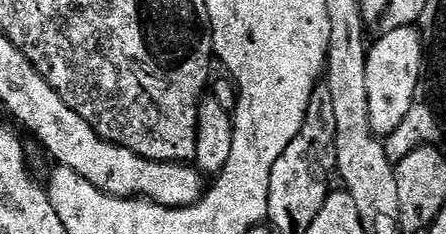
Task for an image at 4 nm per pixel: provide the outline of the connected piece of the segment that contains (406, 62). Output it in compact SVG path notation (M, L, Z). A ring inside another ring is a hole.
M415 27L389 29L382 35L384 37L367 50L365 87L369 87L369 123L376 135L386 139L401 127L415 101L415 88L419 85L425 64L425 46Z

